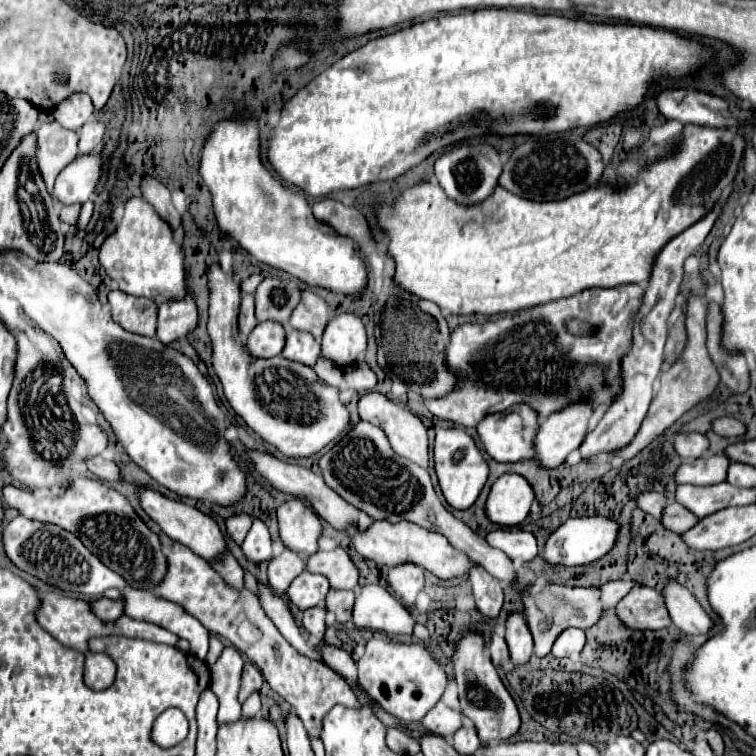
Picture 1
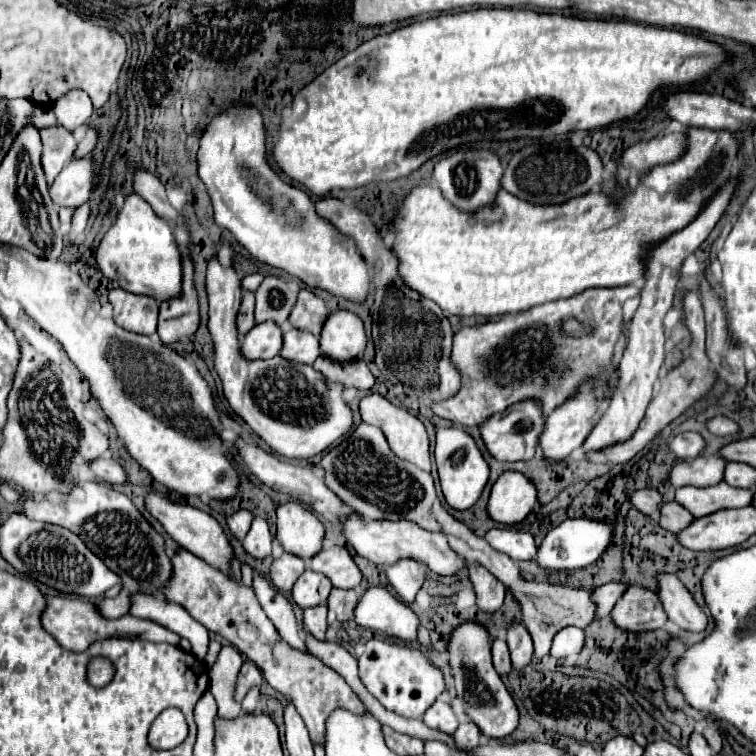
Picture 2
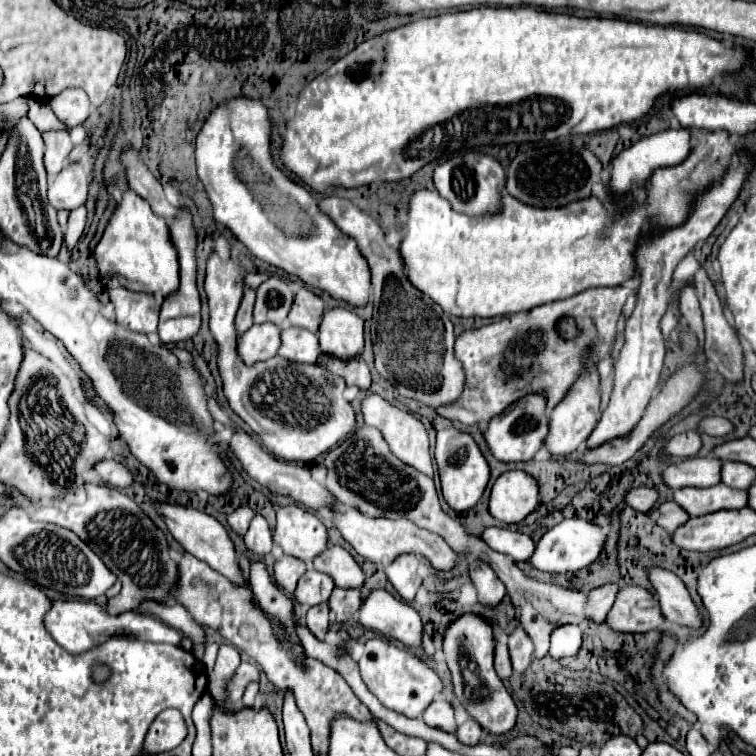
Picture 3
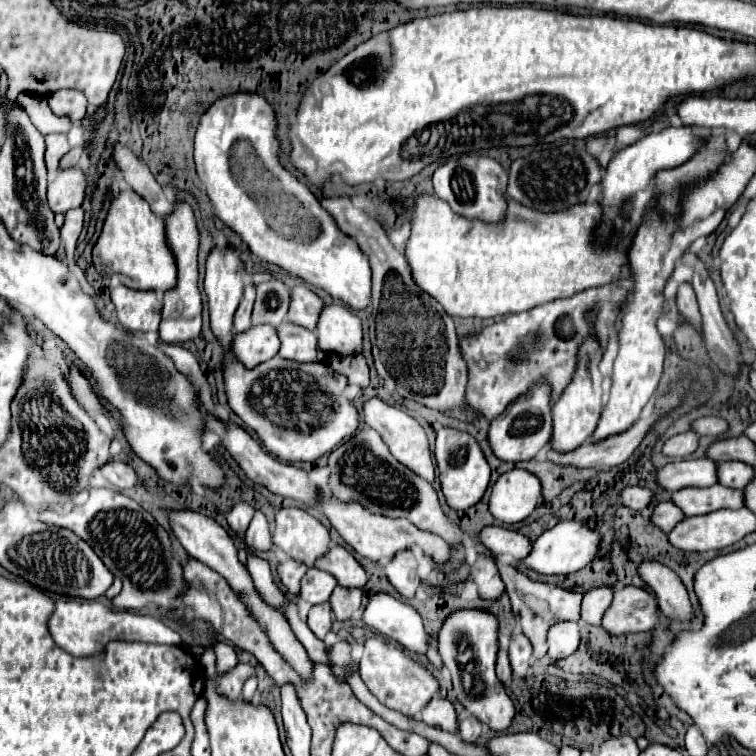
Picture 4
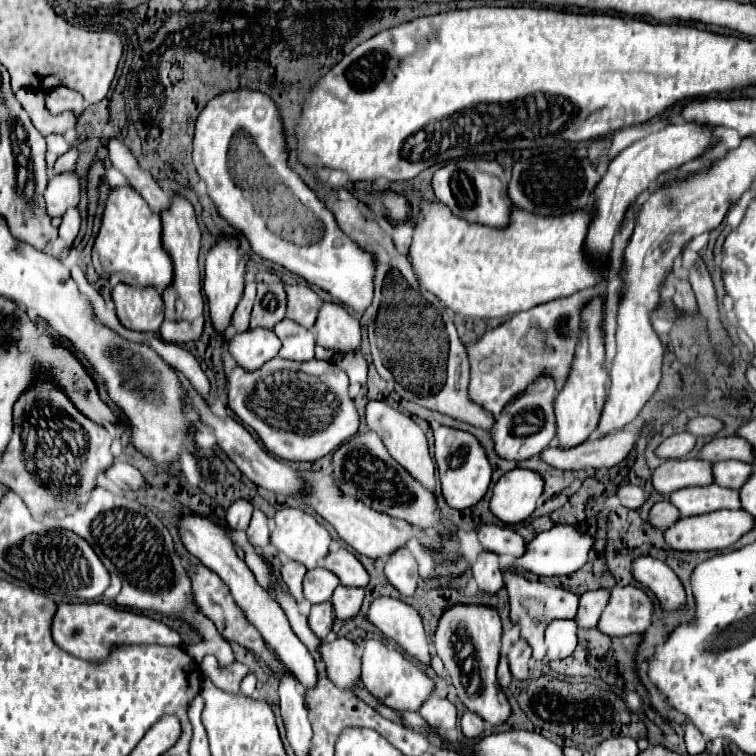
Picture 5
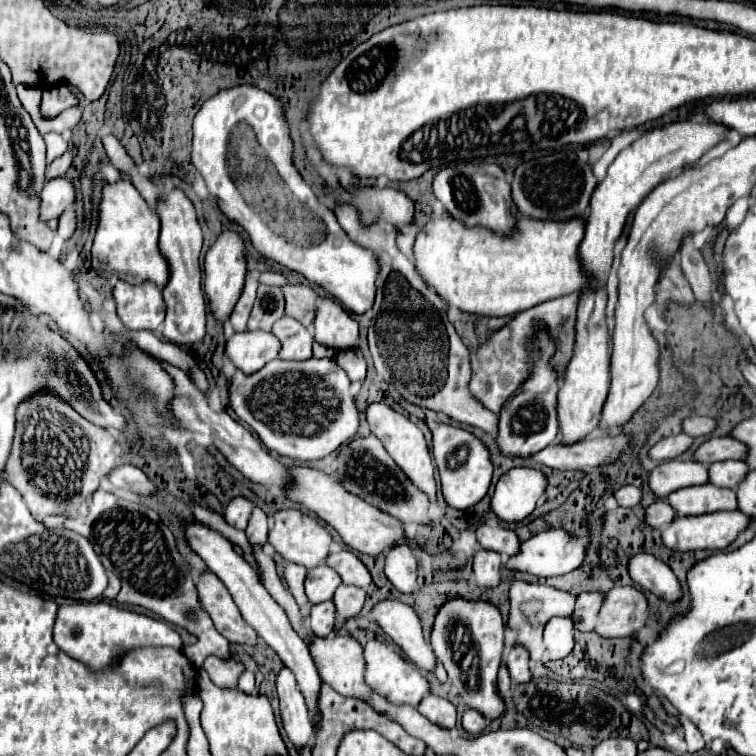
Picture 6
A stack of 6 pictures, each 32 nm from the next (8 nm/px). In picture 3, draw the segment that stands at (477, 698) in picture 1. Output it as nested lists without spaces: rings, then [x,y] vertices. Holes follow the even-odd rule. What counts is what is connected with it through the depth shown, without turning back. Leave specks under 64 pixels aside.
[[[466,612],[456,616],[446,626],[442,634],[442,652],[446,658],[446,666],[452,672],[456,698],[462,702],[466,712],[488,732],[504,734],[516,724],[518,710],[506,686],[494,672],[494,642],[494,624],[480,614]],[[462,656],[466,656],[466,660],[462,660]]]

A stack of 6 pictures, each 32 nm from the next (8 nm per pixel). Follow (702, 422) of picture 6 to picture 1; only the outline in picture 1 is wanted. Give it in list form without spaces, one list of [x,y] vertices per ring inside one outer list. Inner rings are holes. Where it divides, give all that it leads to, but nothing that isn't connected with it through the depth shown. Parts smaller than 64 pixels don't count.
[[[716,418],[712,422],[712,432],[720,436],[740,436],[744,434],[744,424],[734,418]]]

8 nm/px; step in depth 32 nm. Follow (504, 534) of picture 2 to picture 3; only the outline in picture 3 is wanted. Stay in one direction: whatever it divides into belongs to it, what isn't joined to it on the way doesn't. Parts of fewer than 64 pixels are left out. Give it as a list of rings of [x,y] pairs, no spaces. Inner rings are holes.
[[[486,528],[480,536],[492,550],[510,556],[512,560],[520,562],[520,560],[528,560],[528,556],[532,556],[532,548],[534,542],[530,536],[522,534],[522,532],[514,532],[508,528]]]

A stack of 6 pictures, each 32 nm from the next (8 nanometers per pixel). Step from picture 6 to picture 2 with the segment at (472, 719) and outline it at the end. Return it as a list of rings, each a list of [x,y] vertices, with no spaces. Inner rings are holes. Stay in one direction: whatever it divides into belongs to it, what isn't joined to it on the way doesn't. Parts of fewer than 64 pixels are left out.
[[[474,722],[460,724],[458,730],[454,732],[454,740],[458,748],[476,748],[480,744],[480,728]]]

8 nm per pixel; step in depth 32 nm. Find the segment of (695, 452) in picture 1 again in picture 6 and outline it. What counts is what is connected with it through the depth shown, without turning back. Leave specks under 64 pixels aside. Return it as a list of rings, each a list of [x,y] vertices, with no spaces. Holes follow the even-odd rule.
[[[688,434],[668,436],[668,438],[662,438],[660,442],[656,442],[656,444],[648,450],[648,456],[650,456],[652,460],[672,460],[672,458],[680,456],[682,452],[686,452],[690,444],[692,444],[692,438],[690,438]]]

